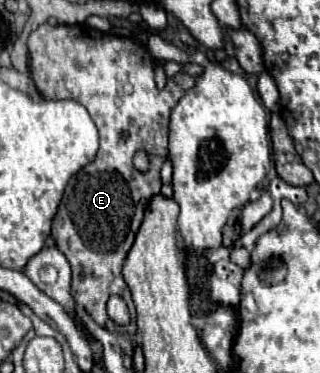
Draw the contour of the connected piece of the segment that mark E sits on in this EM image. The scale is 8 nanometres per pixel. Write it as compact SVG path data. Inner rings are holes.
M43 23L27 37L27 49L29 73L37 91L45 99L79 101L99 129L99 151L95 159L69 179L57 215L53 217L51 235L73 271L71 295L77 307L85 309L99 327L135 333L135 305L129 287L123 281L121 267L135 241L149 201L161 189L159 169L167 159L171 107L195 85L195 79L183 71L169 77L167 85L159 91L153 79L155 59L145 43L131 37L103 33L89 25L67 27ZM149 135L157 145L147 141ZM137 151L149 155L149 171L145 173L133 165L133 155ZM111 295L119 295L129 305L131 323L127 327L117 327L109 319L105 303Z

